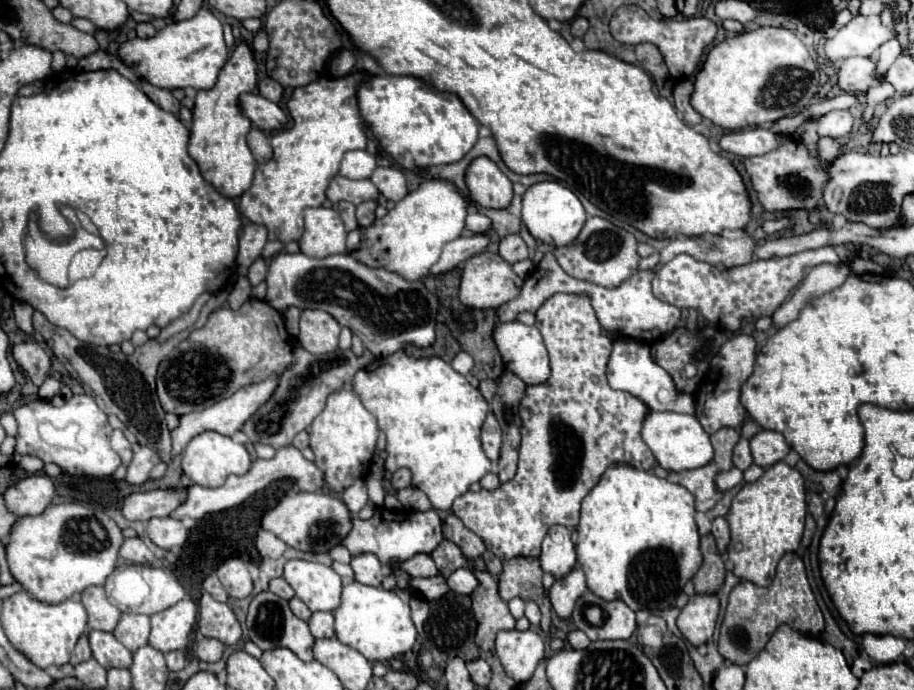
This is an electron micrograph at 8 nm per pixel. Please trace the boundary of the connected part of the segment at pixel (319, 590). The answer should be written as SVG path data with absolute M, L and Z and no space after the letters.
M314 552L314 554L316 556L313 561L288 560L284 566L284 580L294 588L296 596L312 612L318 610L334 612L340 604L342 580L332 570L333 560L328 553Z

